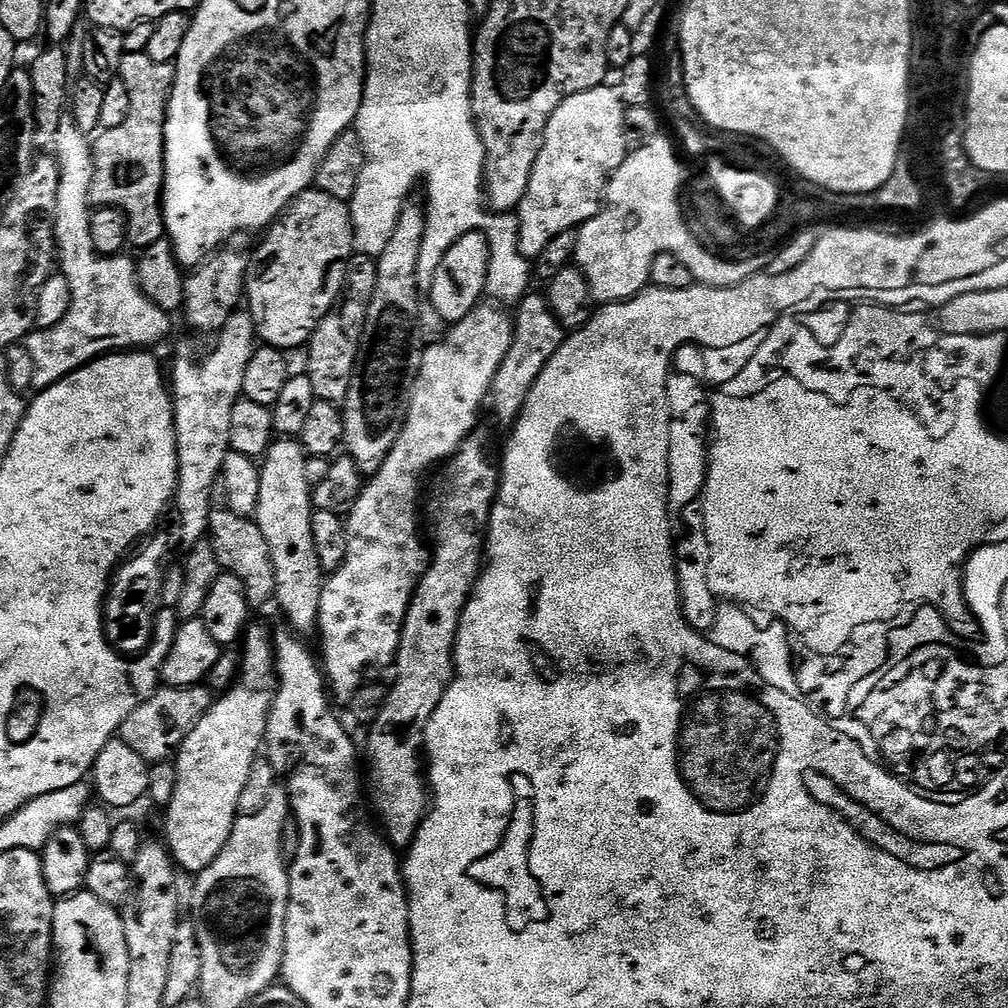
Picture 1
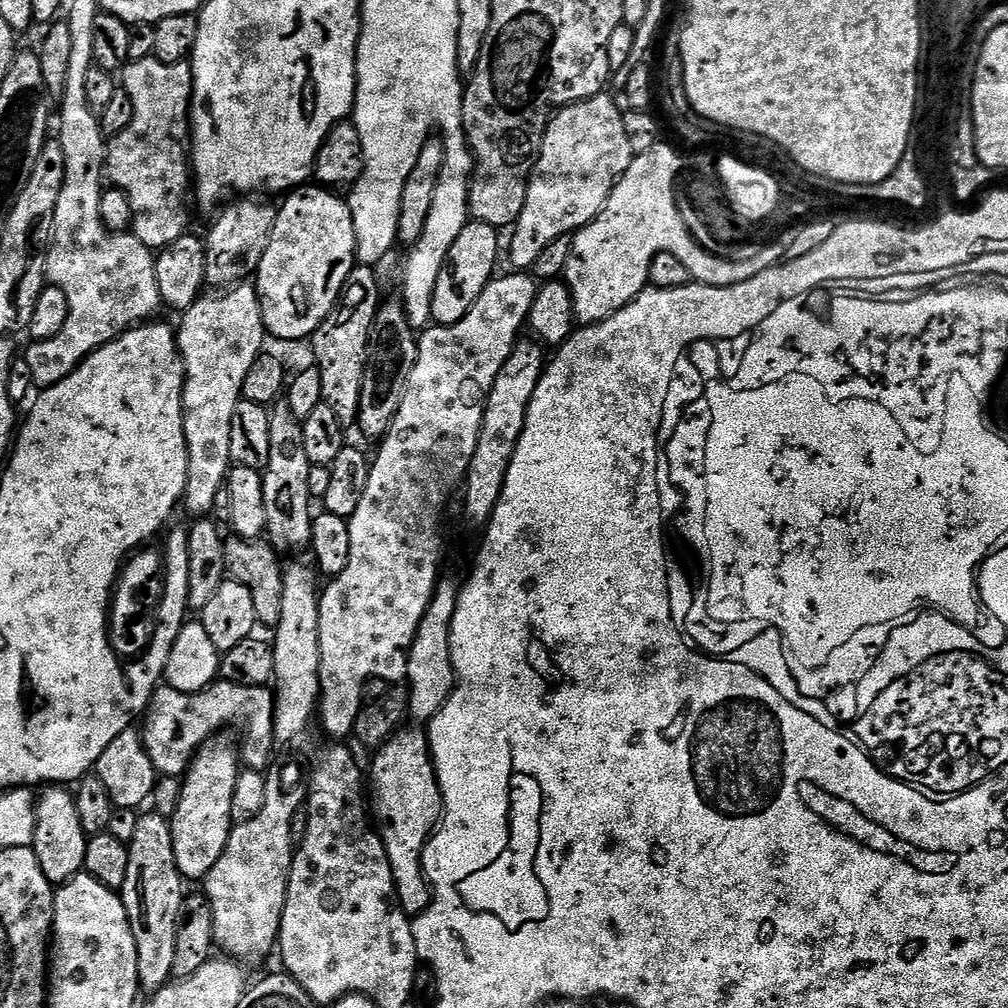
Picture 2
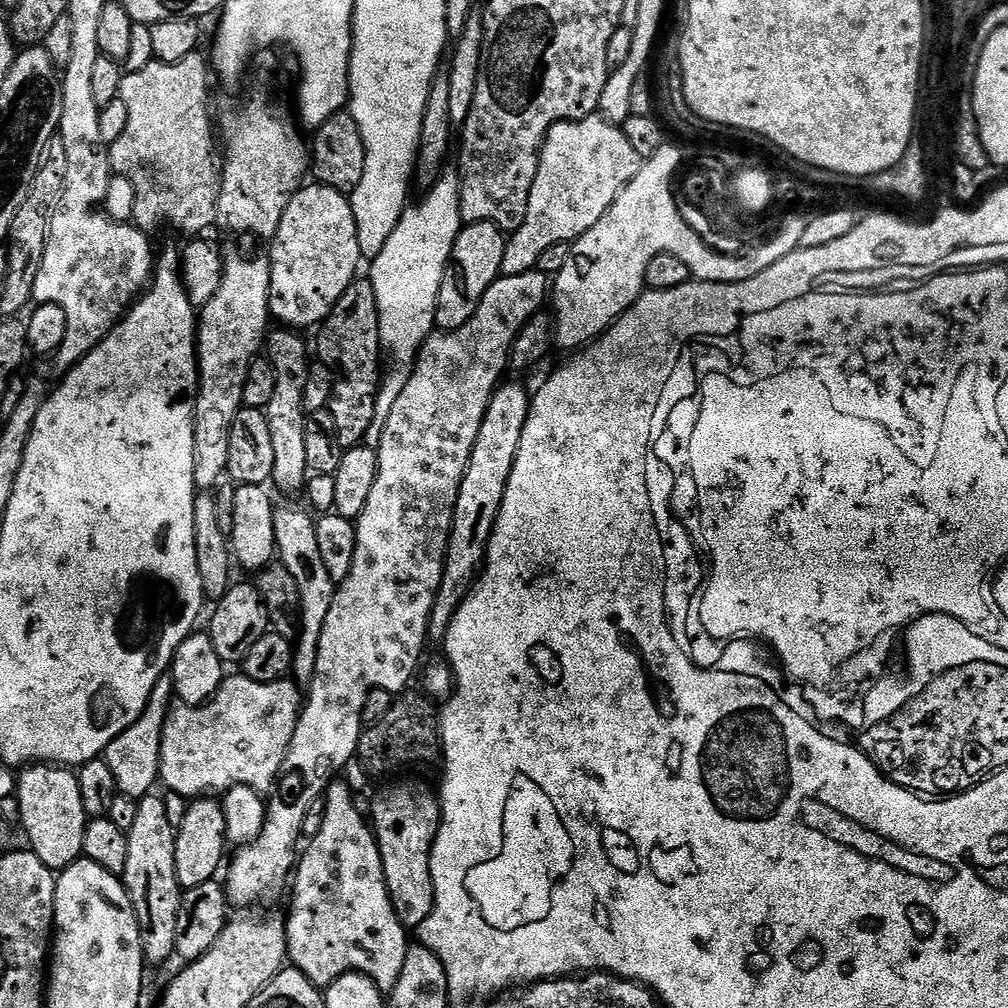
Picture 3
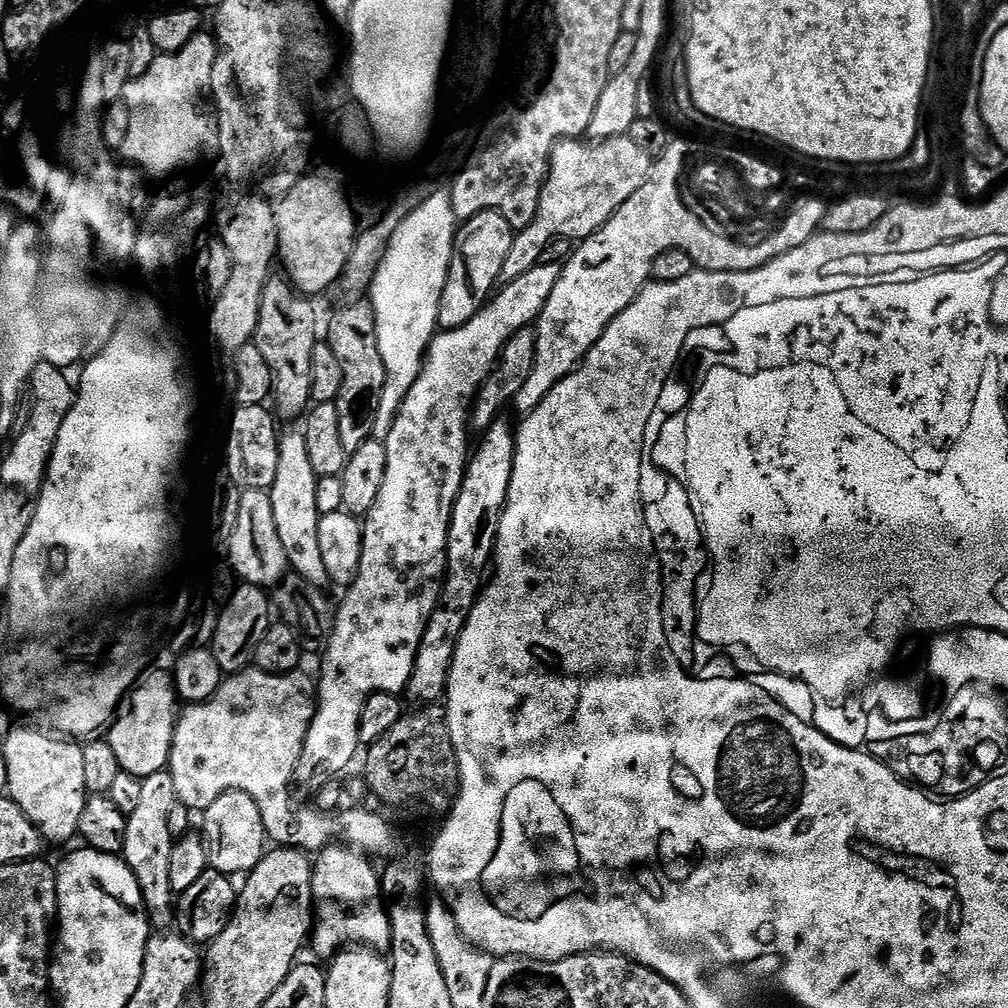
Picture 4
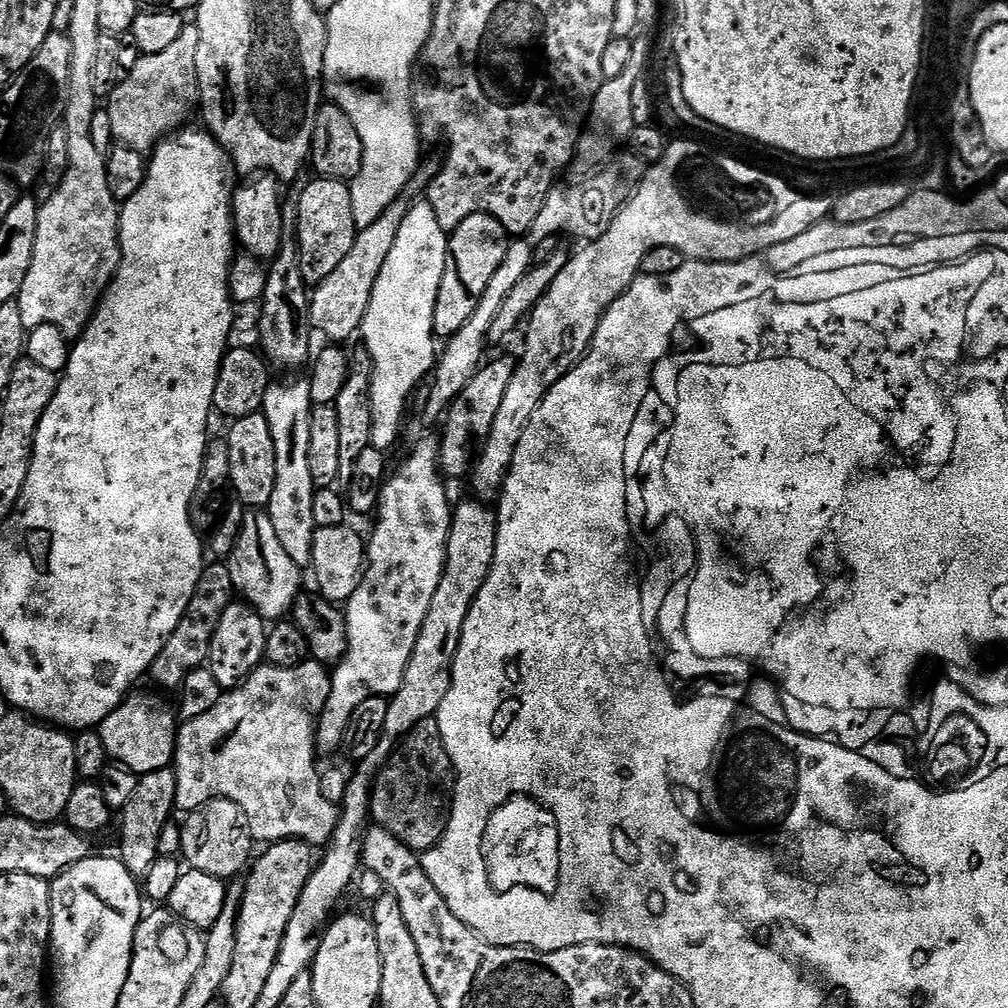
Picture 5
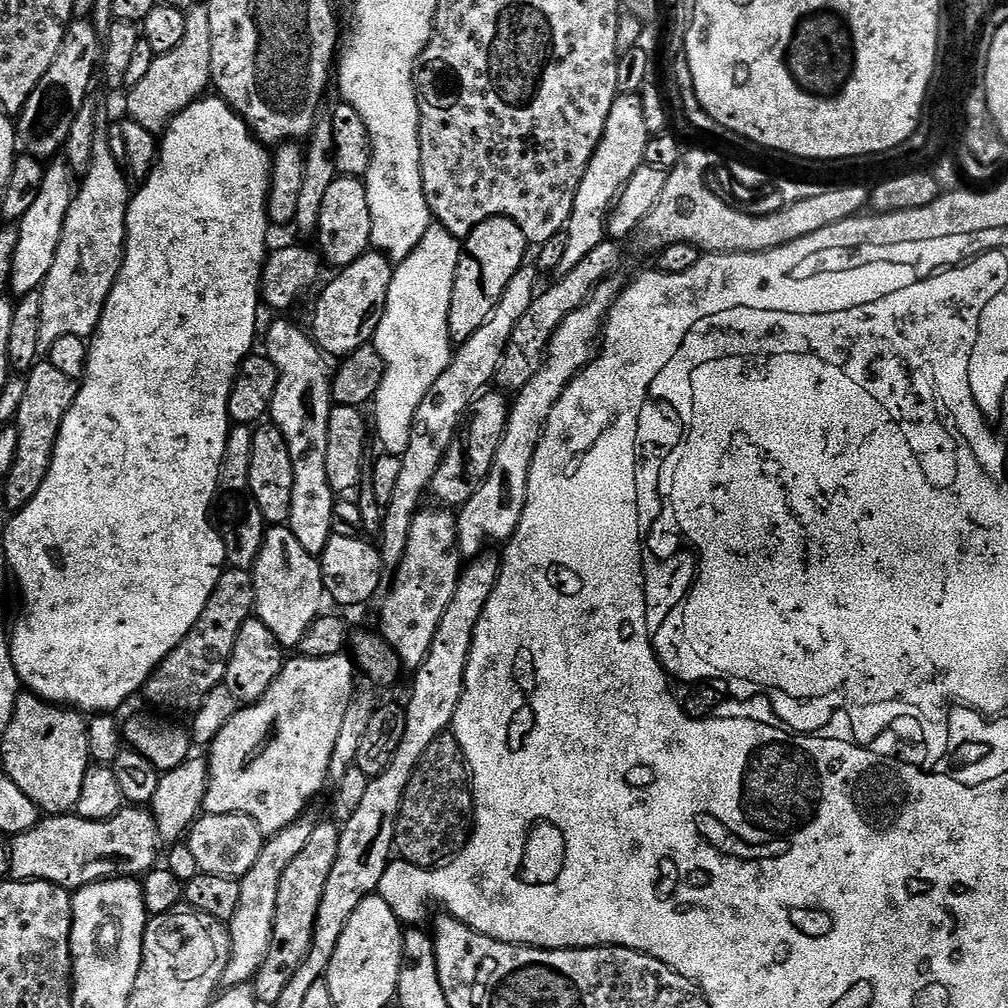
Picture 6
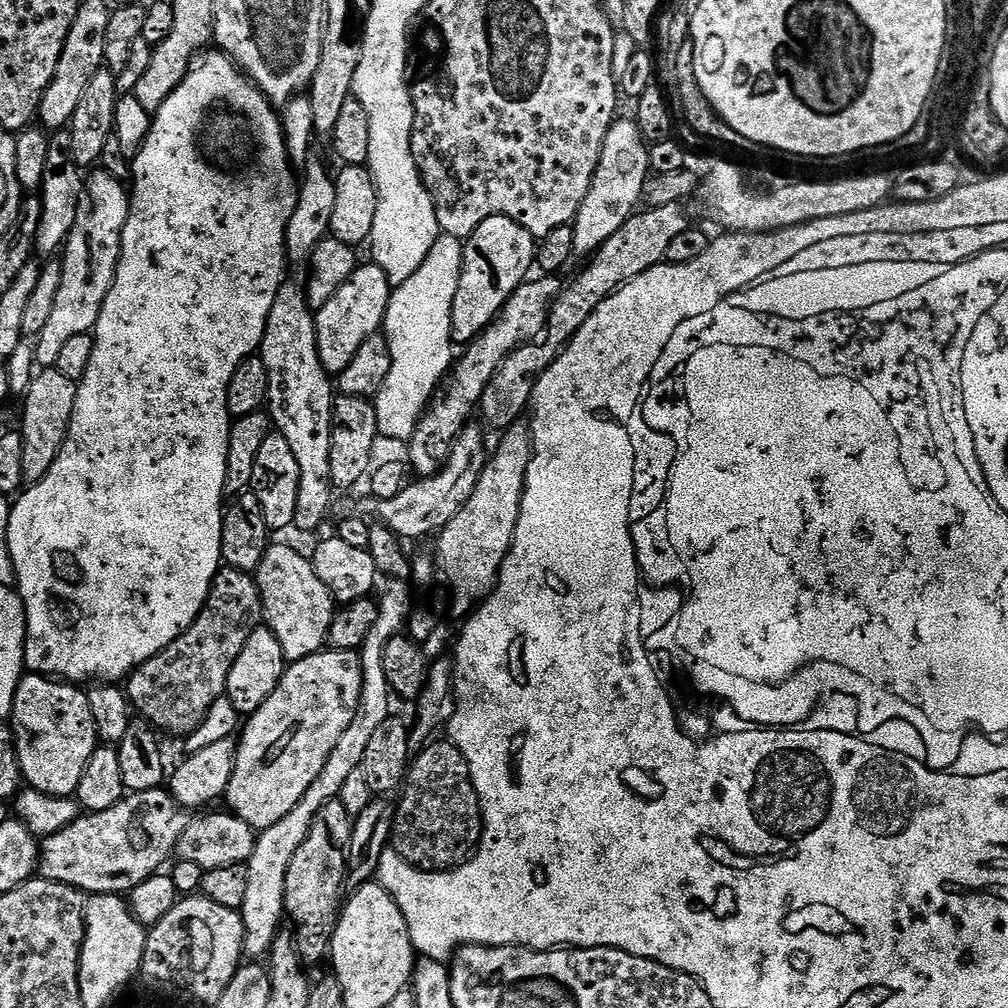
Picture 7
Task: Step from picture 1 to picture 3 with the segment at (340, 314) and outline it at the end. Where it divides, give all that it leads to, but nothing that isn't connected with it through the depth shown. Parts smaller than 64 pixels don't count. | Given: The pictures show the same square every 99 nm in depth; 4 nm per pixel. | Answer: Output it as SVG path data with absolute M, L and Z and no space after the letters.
M357 278L342 294L324 321L320 332L319 359L332 371L332 401L328 411L334 414L334 426L338 426L341 449L352 448L361 443L364 436L377 423L376 398L380 394L380 311L374 298L371 279Z

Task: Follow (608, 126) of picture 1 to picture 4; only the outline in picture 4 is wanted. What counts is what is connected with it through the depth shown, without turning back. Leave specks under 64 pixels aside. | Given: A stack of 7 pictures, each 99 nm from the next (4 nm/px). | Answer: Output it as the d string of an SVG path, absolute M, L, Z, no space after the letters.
M627 135L610 137L599 142L585 142L580 138L561 140L552 150L548 159L548 176L544 179L544 189L540 191L540 201L536 216L528 228L519 229L515 233L510 254L506 254L506 262L502 262L499 283L501 285L514 282L514 278L522 278L532 268L540 264L540 255L547 244L563 238L565 241L583 242L593 236L614 213L627 202L646 182L652 171L653 157L642 154L639 146L634 146Z

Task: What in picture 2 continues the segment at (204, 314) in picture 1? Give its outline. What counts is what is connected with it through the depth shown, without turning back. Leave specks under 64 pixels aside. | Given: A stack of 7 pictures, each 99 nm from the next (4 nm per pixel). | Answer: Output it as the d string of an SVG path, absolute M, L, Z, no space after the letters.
M236 198L219 209L220 217L206 235L207 272L204 282L209 289L227 290L247 281L262 262L262 254L266 254L266 246L270 246L278 208L275 203L267 204L256 199L260 198Z

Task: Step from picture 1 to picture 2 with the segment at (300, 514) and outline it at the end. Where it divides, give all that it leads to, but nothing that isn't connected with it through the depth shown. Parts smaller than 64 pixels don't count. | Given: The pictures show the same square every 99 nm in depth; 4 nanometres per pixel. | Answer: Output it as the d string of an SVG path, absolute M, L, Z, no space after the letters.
M286 402L271 409L270 462L264 469L264 493L266 494L267 539L273 548L287 554L295 548L307 549L312 543L314 501L310 494L310 470L314 465L306 458L306 445L302 443L304 425L290 410Z

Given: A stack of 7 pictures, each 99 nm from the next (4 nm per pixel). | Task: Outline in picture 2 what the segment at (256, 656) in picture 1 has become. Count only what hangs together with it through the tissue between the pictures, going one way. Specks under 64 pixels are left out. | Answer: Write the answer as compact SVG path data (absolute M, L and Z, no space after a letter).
M217 735L203 744L189 764L182 777L177 812L170 819L174 858L178 862L180 875L188 882L203 881L210 870L214 870L214 862L222 858L234 827L232 803L234 786L242 771L242 756L237 745L235 748L224 736L227 735Z

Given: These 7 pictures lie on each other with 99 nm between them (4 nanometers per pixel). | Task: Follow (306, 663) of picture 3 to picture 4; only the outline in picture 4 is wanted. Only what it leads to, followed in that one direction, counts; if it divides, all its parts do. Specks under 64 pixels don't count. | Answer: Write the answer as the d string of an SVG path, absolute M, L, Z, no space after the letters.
M298 430L283 433L279 444L277 477L269 491L271 505L274 506L274 520L278 525L278 536L287 554L291 571L310 582L312 587L324 588L330 581L318 541L318 522L321 517L317 502L318 480L319 477L314 474L310 463L303 433Z

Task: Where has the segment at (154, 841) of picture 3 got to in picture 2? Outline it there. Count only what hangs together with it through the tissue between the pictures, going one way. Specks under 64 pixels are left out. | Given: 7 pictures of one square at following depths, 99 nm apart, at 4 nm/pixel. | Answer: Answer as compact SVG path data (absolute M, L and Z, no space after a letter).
M155 810L141 815L138 830L134 830L134 838L128 844L130 867L126 869L126 882L119 889L118 895L124 902L124 909L130 922L130 930L134 934L134 942L138 946L138 978L140 987L145 993L151 994L163 988L172 980L174 970L174 941L178 938L180 911L186 895L186 881L180 875L178 862L174 858L174 838L170 820L160 816Z

